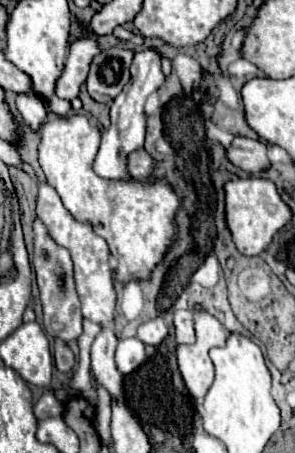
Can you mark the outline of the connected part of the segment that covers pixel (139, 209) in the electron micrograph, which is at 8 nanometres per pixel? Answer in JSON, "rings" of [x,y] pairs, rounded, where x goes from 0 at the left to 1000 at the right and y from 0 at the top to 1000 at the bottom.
{"rings":[[[281,249],[254,254],[220,254],[220,258],[166,258],[153,267],[153,280],[139,289],[139,316],[132,316],[132,364],[153,382],[159,404],[200,426],[220,461],[275,492],[302,492],[315,510],[349,523],[369,541],[376,572],[383,572],[383,611],[403,625],[437,625],[437,620],[498,620],[519,603],[519,594],[553,576],[553,567],[573,558],[573,550],[593,536],[593,514],[600,514],[600,492],[593,475],[607,466],[607,430],[593,413],[580,413],[559,395],[525,391],[525,351],[505,342],[492,325],[451,333],[431,347],[431,377],[444,386],[437,400],[369,400],[342,395],[315,377],[315,355],[329,347],[342,316],[342,285],[308,272],[308,263]]]}

